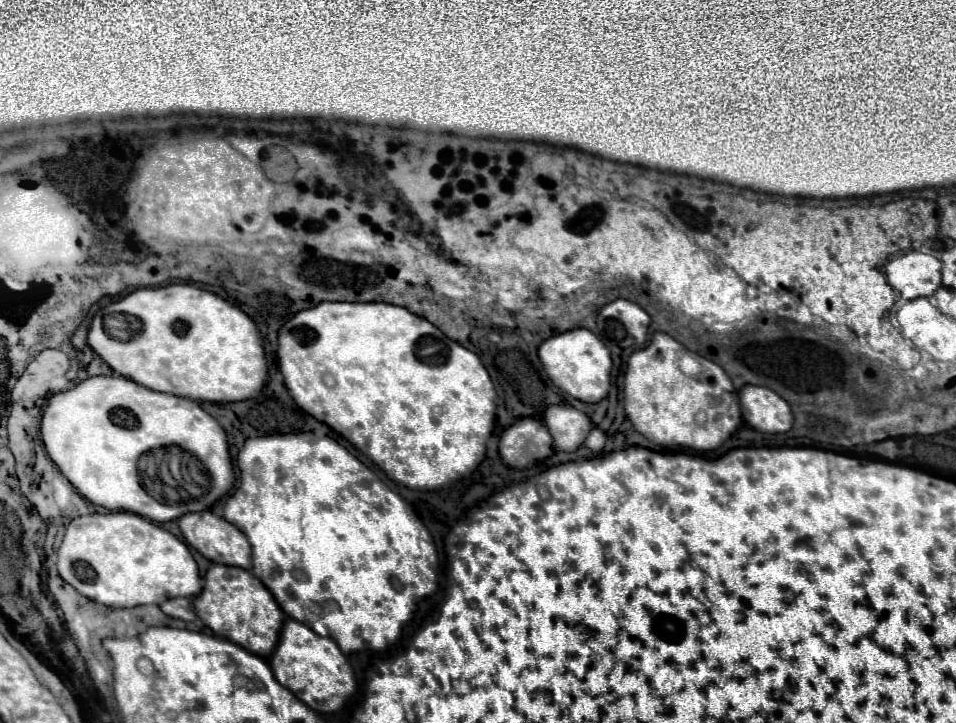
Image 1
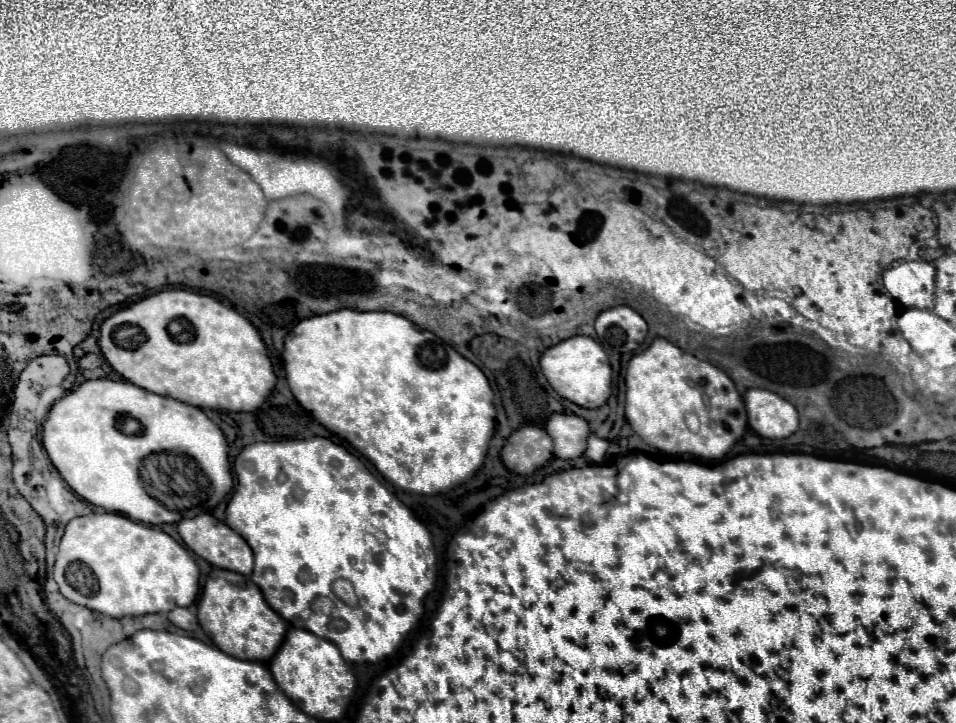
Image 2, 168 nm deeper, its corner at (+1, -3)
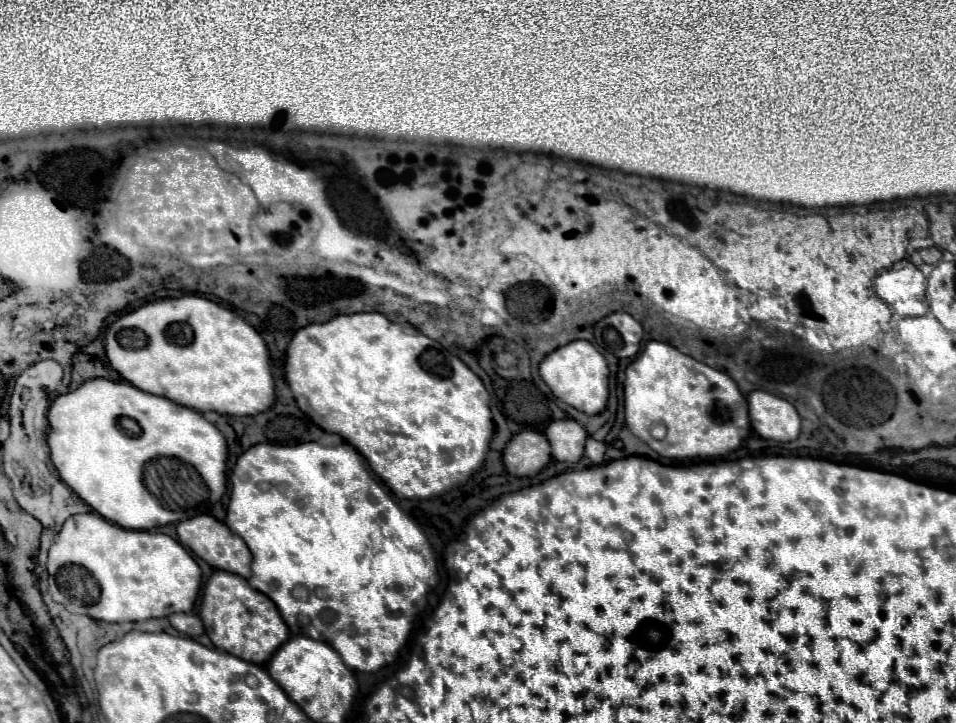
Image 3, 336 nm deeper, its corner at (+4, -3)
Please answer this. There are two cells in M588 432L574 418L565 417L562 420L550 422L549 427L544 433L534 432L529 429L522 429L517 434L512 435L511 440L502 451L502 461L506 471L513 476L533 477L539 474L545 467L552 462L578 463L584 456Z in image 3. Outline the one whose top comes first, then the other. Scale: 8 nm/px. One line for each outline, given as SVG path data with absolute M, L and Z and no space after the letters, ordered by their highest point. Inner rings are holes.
M574 418L550 422L544 431L549 441L553 462L574 464L584 456L588 432Z
M522 429L502 451L506 471L513 476L533 477L552 464L549 441L544 433Z

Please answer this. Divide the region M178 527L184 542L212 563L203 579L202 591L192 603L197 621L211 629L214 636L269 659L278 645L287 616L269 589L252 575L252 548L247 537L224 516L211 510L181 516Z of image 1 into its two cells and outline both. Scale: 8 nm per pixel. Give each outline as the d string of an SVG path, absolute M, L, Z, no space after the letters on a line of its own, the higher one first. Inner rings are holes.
M211 510L189 512L178 518L178 527L184 542L211 563L252 570L252 548L249 540L237 526L225 520L224 516L214 514Z
M212 563L203 579L202 591L194 598L197 621L211 629L214 636L240 645L249 653L269 659L287 618L269 589L250 570Z

